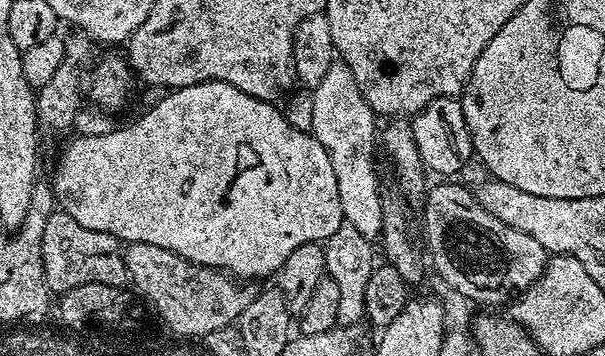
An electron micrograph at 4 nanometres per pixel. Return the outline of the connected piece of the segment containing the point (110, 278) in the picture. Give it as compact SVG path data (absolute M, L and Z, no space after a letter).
M50 211L45 218L41 245L43 274L50 293L64 294L88 284L105 284L108 288L124 289L130 283L122 241L106 232L79 226L79 222L75 222L69 212Z

